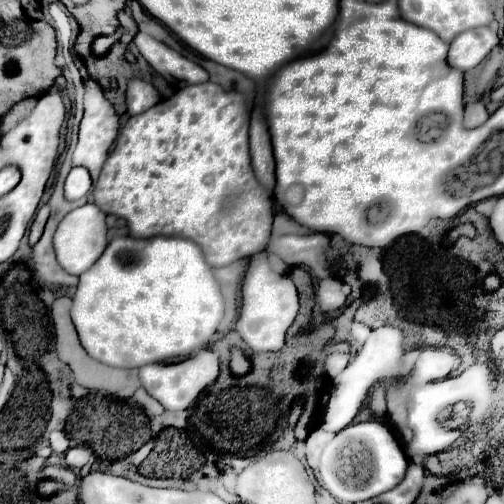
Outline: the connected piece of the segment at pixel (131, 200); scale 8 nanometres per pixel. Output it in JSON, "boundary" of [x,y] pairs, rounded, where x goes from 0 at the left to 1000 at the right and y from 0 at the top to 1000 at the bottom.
{"boundary":[[[403,163],[403,167],[387,167],[387,171],[367,171],[347,190],[315,202],[300,218],[292,218],[284,226],[272,226],[272,230],[260,230],[248,242],[248,250],[236,258],[228,294],[216,302],[216,313],[208,317],[208,329],[200,333],[196,357],[185,365],[185,393],[188,393],[188,405],[208,425],[228,425],[228,429],[252,437],[252,452],[256,452],[256,468],[260,472],[272,472],[272,468],[276,472],[304,472],[304,468],[375,472],[375,476],[391,480],[403,492],[407,516],[423,532],[450,528],[450,524],[458,524],[466,516],[494,512],[498,504],[526,496],[530,472],[534,472],[538,448],[542,448],[542,393],[506,357],[502,333],[498,333],[498,313],[494,313],[494,230],[490,230],[490,218],[486,218],[486,194],[478,187],[470,187],[470,183],[446,183],[427,163]]]}

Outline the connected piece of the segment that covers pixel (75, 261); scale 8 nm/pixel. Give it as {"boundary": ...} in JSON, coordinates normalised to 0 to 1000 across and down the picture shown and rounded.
{"boundary":[[[169,405],[169,409],[157,409],[157,413],[141,417],[117,440],[117,448],[113,448],[109,464],[105,464],[105,492],[109,492],[113,520],[137,544],[149,544],[149,548],[165,544],[204,504],[204,496],[212,488],[212,472],[208,468],[212,468],[208,425],[188,405]]]}

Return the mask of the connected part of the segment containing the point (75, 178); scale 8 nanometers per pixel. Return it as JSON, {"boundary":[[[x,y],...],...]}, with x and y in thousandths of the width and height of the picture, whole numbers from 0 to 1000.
{"boundary":[[[165,329],[141,333],[141,341],[137,341],[133,357],[129,357],[129,393],[133,397],[161,393],[165,385],[177,381],[181,365],[185,365],[181,361],[181,349],[177,349],[177,341]]]}

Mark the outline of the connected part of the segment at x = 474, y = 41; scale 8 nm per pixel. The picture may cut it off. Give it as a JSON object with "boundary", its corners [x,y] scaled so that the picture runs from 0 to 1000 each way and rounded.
{"boundary":[[[970,52],[915,63],[891,87],[891,107],[887,107],[891,131],[927,143],[950,131],[986,87],[990,87],[990,71]]]}

